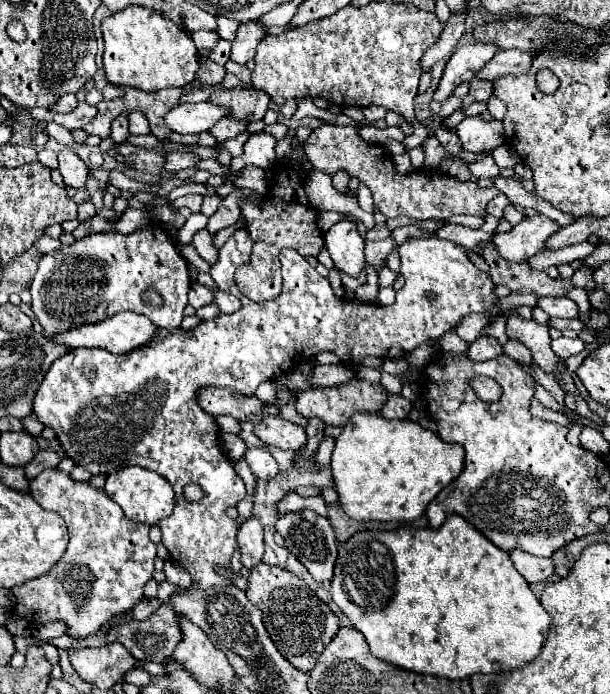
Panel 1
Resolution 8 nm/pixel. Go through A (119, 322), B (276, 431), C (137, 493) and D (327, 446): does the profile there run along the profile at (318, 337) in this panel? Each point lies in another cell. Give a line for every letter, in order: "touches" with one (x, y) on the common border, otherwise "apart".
A: touches (116, 353)
B: apart
C: touches (159, 475)
D: apart

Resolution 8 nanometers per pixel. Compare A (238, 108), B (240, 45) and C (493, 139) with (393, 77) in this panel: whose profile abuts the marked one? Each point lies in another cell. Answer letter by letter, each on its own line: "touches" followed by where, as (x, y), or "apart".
A: touches (262, 90)
B: touches (258, 45)
C: apart

